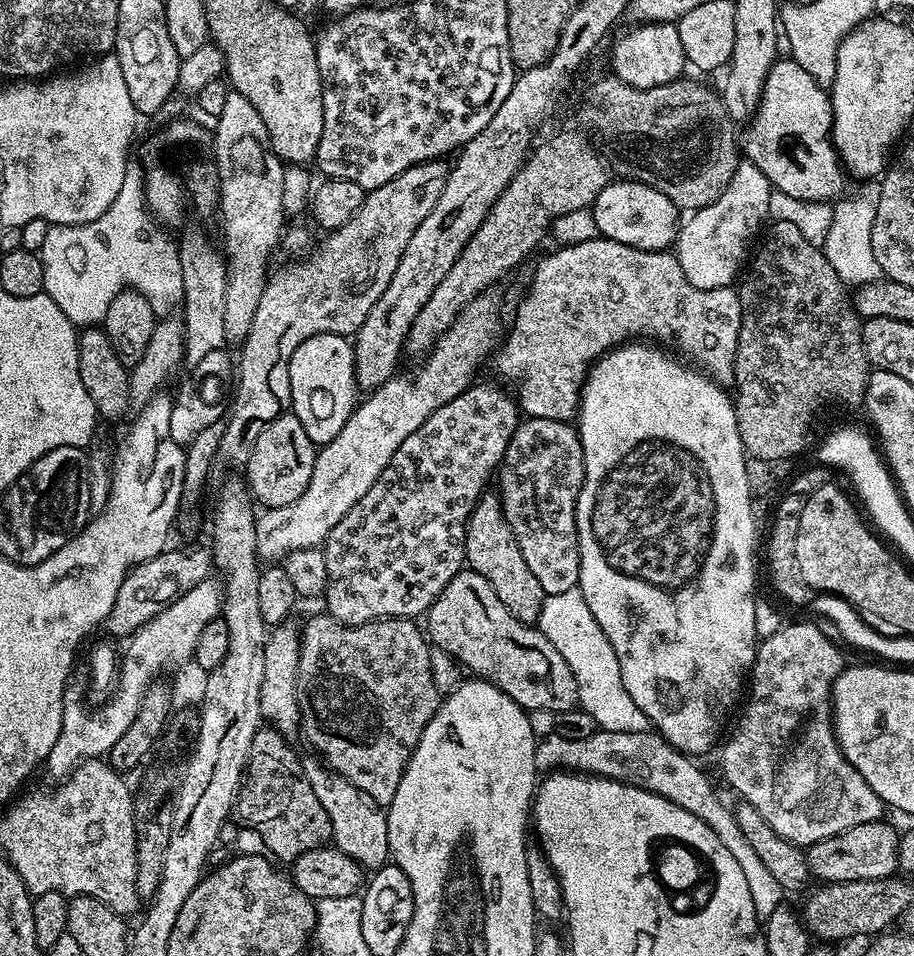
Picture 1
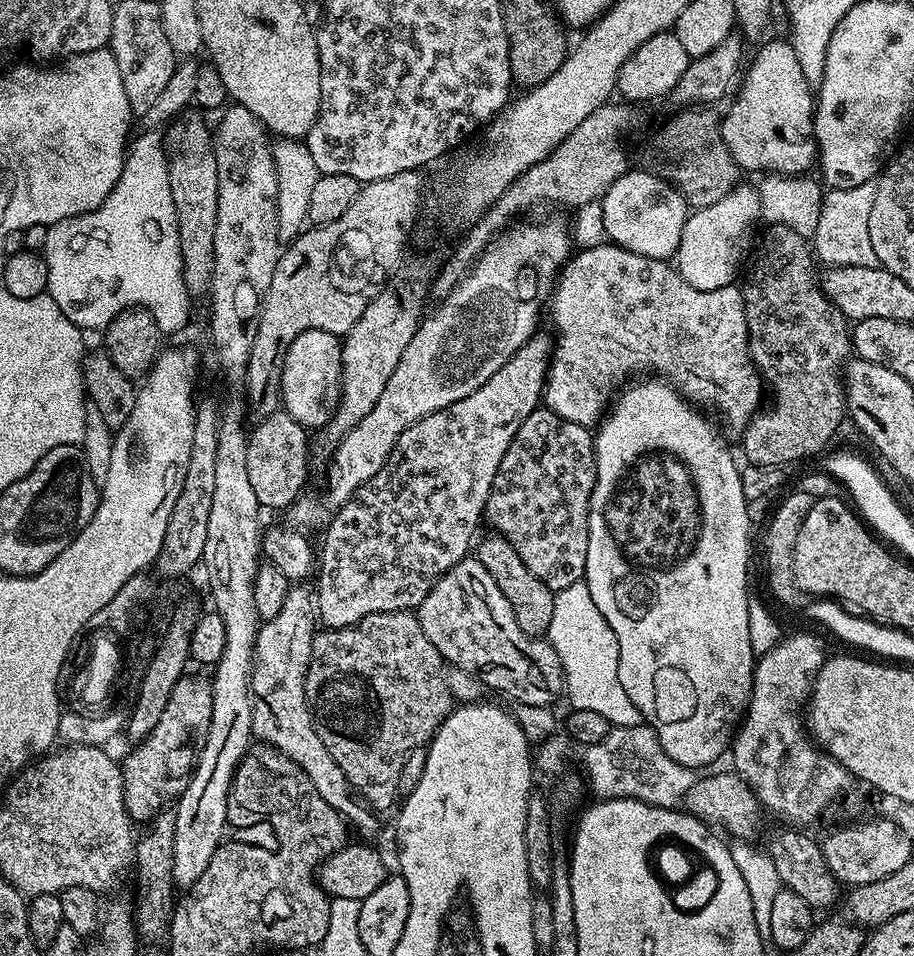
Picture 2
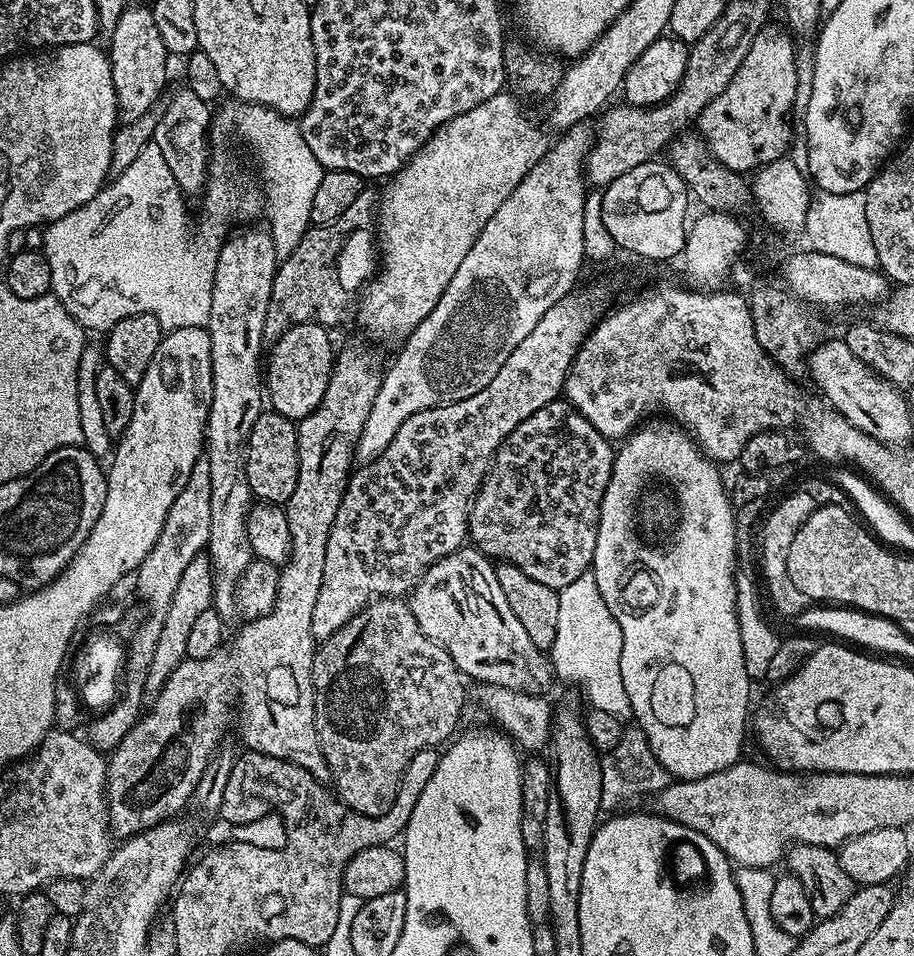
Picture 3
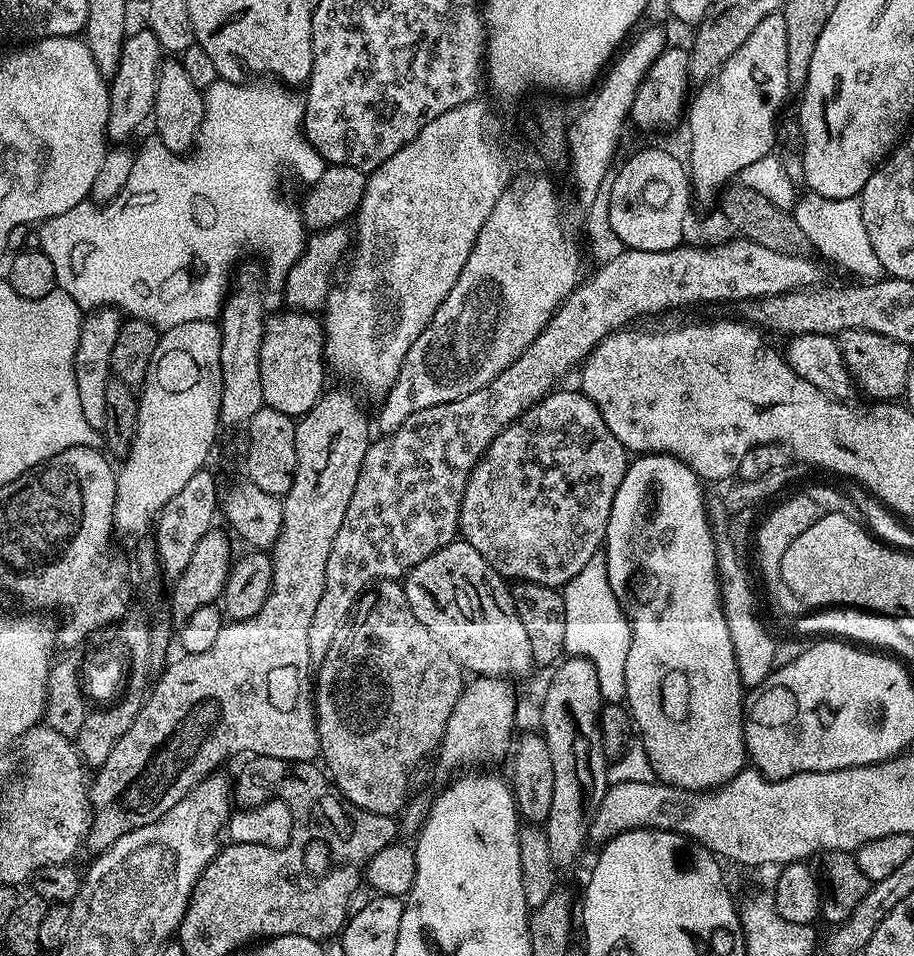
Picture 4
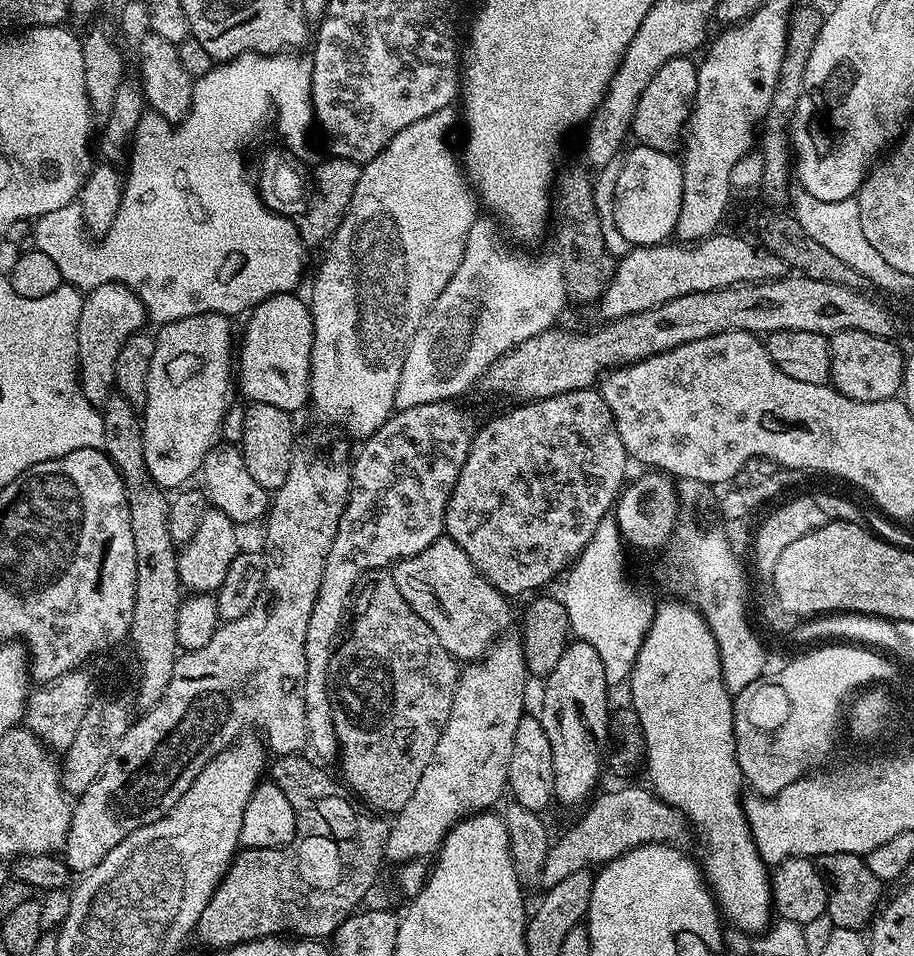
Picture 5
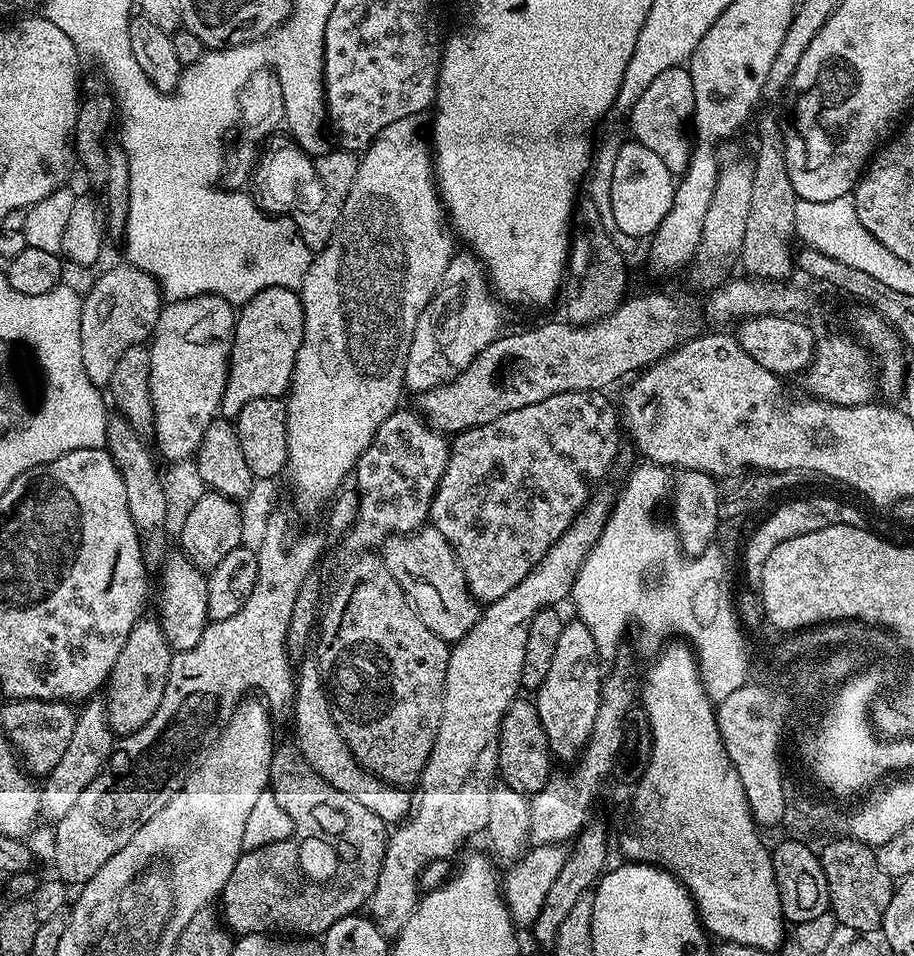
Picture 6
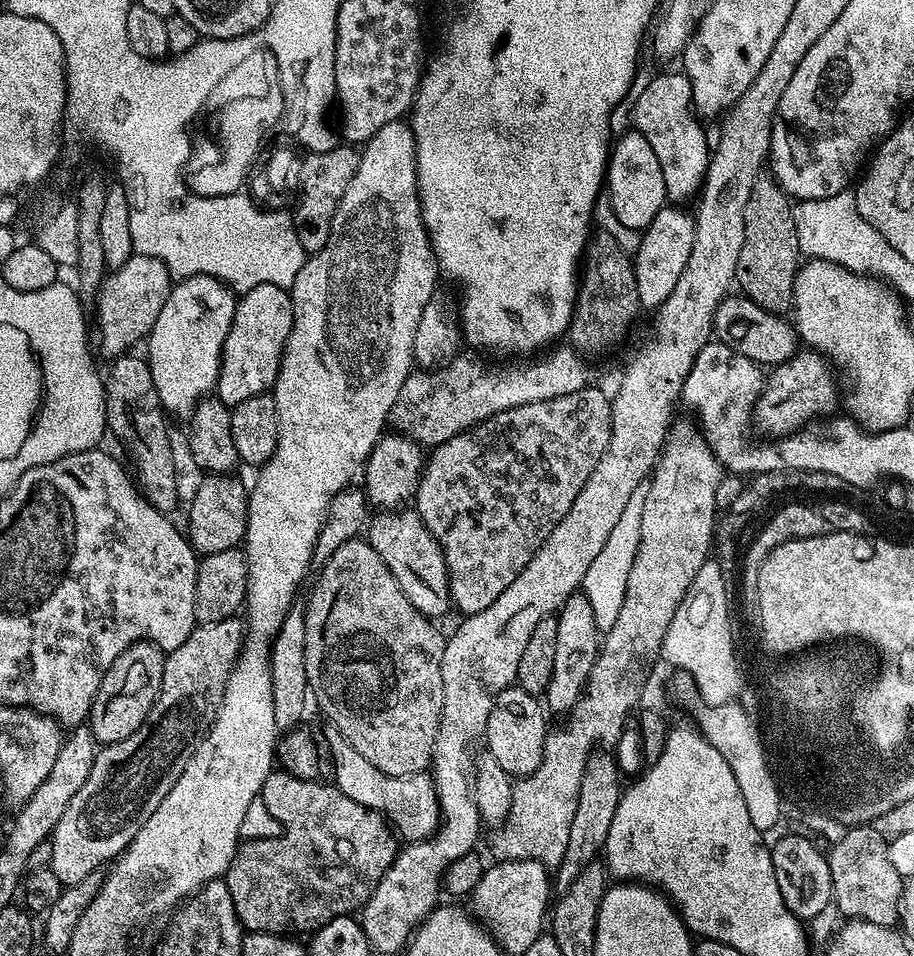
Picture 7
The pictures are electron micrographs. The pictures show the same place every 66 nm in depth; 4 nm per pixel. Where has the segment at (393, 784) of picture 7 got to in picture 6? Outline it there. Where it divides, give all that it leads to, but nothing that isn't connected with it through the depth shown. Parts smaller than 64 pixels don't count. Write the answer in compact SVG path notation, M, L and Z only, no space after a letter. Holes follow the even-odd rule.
M304 658L299 661L296 676L296 699L293 701L296 712L296 741L304 761L317 772L323 780L330 782L334 790L342 790L342 794L354 798L354 802L366 806L370 814L378 814L378 818L386 826L395 826L407 819L414 808L414 796L407 787L388 784L379 780L371 772L367 772L356 761L346 738L342 738L340 728L334 722L332 703L328 700L324 682L320 678L320 666L315 659Z

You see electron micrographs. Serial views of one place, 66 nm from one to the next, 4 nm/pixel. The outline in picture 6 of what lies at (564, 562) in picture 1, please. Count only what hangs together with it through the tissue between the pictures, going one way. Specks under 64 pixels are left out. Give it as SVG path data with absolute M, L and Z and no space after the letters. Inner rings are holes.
M603 391L595 392L567 392L566 394L554 394L554 398L546 398L546 402L534 402L534 406L522 406L522 410L510 410L494 422L486 422L477 428L471 428L459 433L451 441L446 470L438 482L438 490L432 499L430 506L430 524L436 528L450 542L450 546L456 555L456 561L462 566L462 574L468 583L470 594L481 605L487 606L498 598L510 594L514 586L534 570L534 566L558 542L558 538L571 526L573 518L580 513L585 504L593 495L592 484L596 484L612 468L612 463L616 460L616 455L620 452L620 426L621 417L618 415L618 408L607 400Z

